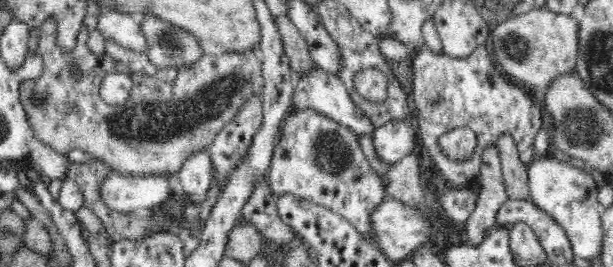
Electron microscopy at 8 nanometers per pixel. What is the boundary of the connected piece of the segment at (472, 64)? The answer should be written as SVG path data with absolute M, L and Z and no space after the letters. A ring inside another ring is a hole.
M426 45L416 47L418 54L412 62L412 71L420 142L424 148L428 148L432 161L438 164L437 168L442 170L442 174L450 182L475 190L476 180L478 176L481 177L485 150L490 146L497 146L498 138L502 134L510 134L514 138L524 165L529 166L535 161L534 142L540 134L540 124L543 122L540 120L540 108L530 100L532 96L528 96L524 88L519 88L519 84L500 76L484 45L477 46L470 56L464 58L451 57L444 52L440 56L432 54ZM461 127L474 131L477 144L472 158L457 162L447 158L438 145L438 140L446 132Z

